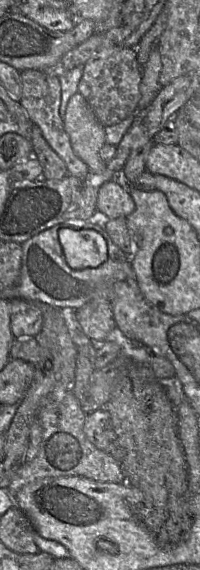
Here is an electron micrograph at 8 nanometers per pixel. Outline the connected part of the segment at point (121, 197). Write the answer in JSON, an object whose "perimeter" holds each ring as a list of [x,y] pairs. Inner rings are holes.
{"perimeter":[[[111,180],[100,187],[96,210],[107,219],[127,217],[135,210],[135,202],[127,186]]]}

